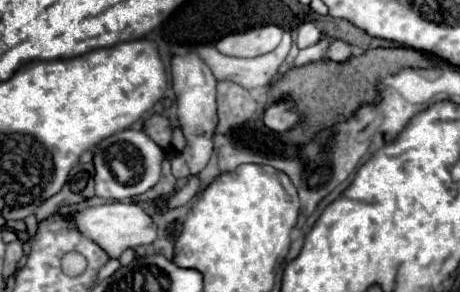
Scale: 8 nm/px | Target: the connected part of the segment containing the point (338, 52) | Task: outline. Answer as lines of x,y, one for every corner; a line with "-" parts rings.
332,40
332,46
328,48
328,52
326,52
324,58
328,58
328,60
336,60
336,62
342,62
342,60
348,60
348,58
350,58
350,52
348,52
346,46
340,44
340,40

